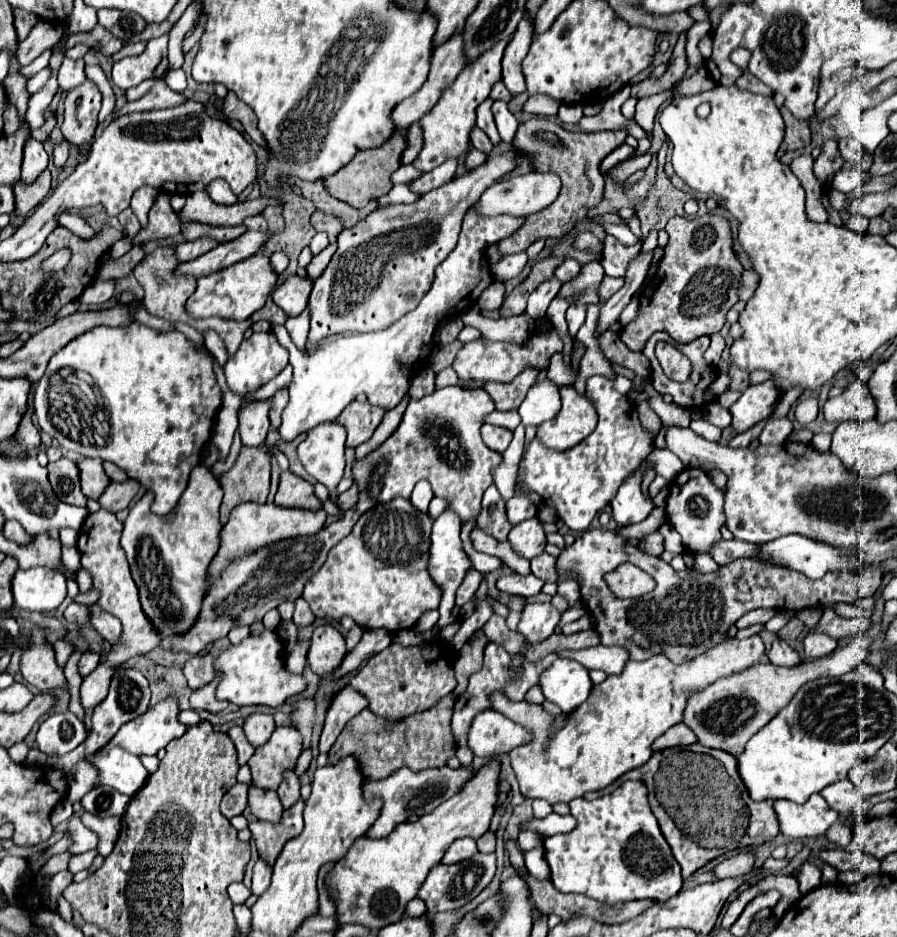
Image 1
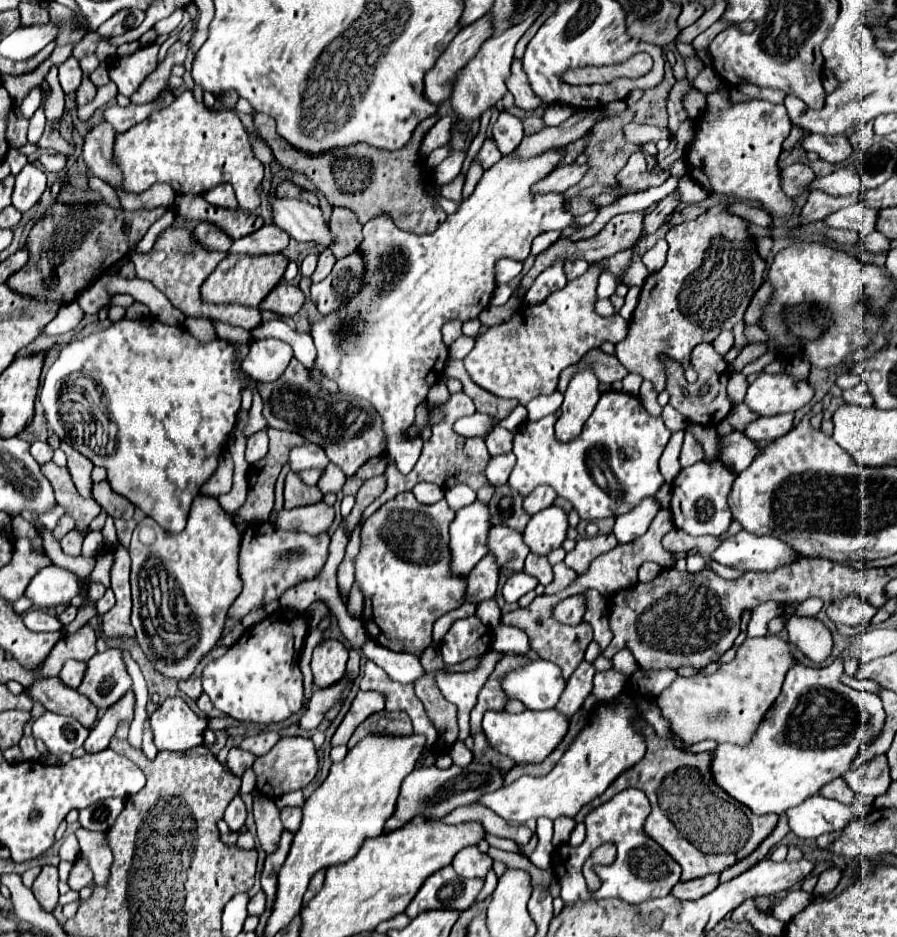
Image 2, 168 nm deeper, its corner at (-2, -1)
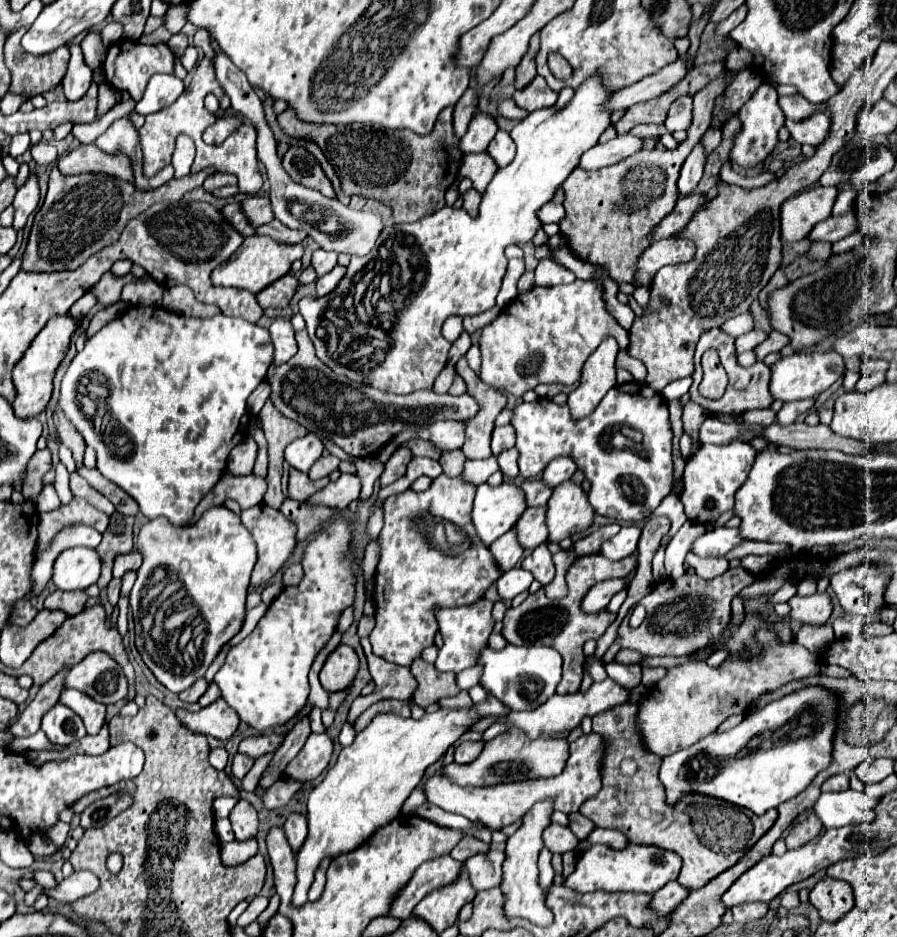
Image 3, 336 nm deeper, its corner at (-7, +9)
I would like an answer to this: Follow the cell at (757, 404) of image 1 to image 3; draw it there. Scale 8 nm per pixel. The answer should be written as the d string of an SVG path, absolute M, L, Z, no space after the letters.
M793 353L791 357L781 357L775 365L771 365L771 385L769 391L773 399L779 401L795 401L795 399L813 399L825 389L829 389L839 375L845 371L845 361L839 353Z

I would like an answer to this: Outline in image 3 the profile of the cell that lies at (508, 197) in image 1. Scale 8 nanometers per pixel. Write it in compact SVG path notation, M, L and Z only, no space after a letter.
M619 135L605 145L595 145L589 151L585 151L579 159L581 169L601 169L619 163L621 159L637 153L641 149L641 139L633 135Z

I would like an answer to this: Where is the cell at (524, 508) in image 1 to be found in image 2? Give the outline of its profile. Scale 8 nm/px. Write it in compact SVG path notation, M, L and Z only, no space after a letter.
M538 485L526 499L524 499L524 509L526 513L534 515L542 509L546 509L548 505L552 505L556 499L556 491L550 485Z

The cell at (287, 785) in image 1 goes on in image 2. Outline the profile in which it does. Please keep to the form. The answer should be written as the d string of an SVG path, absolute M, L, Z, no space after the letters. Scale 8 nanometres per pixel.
M286 807L286 809L282 809L280 817L282 817L284 831L296 833L300 827L300 821L302 821L302 809L300 807Z

